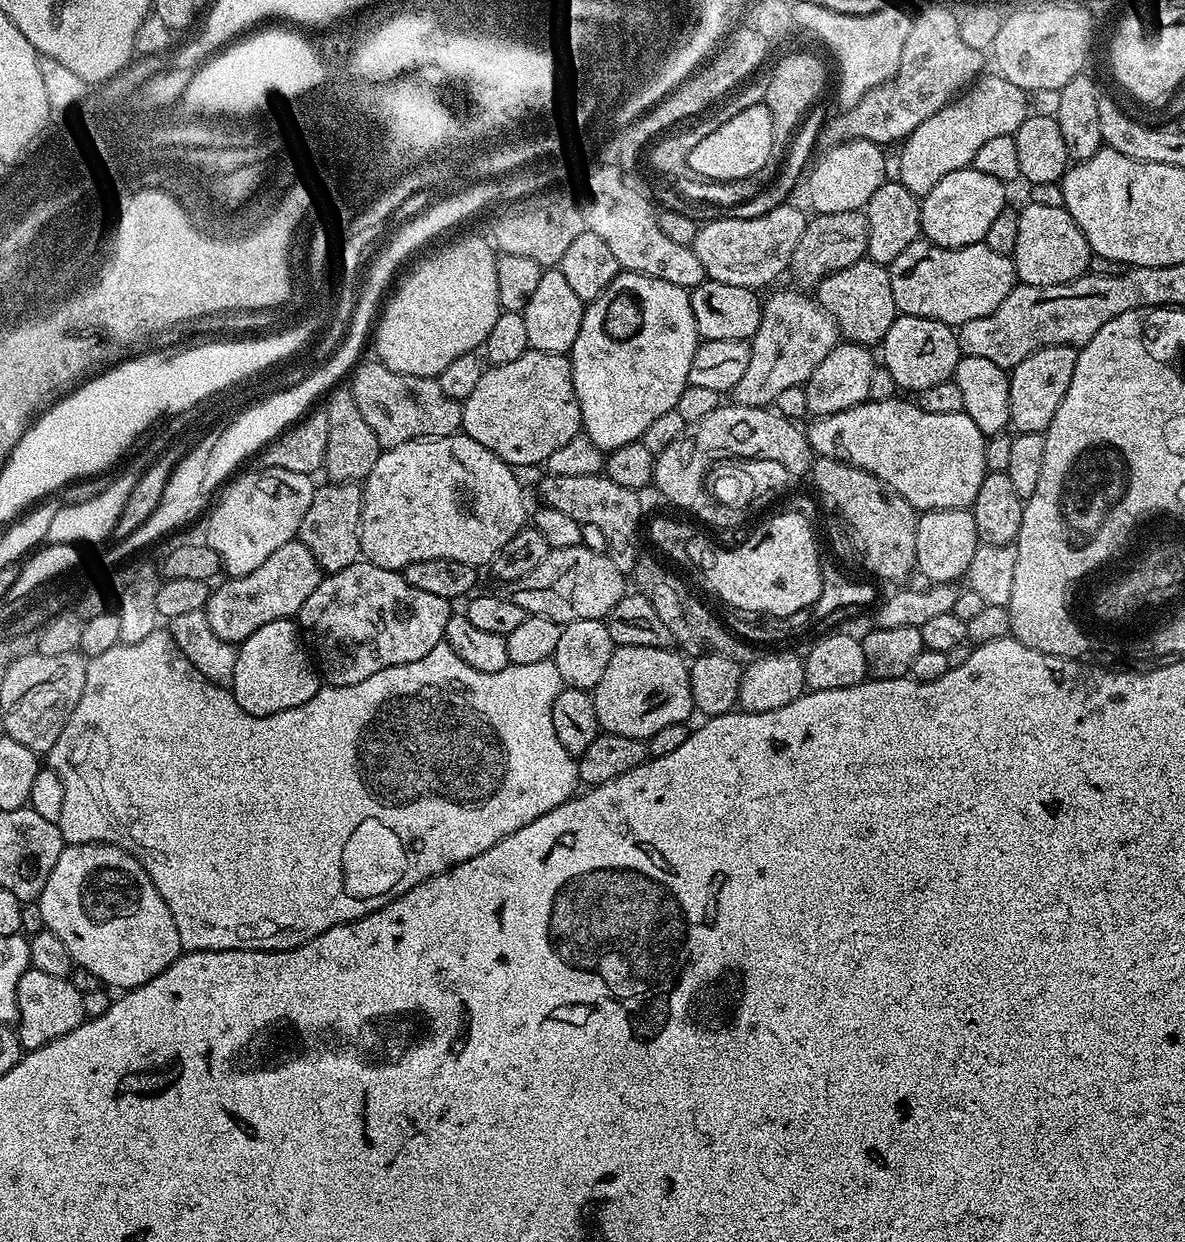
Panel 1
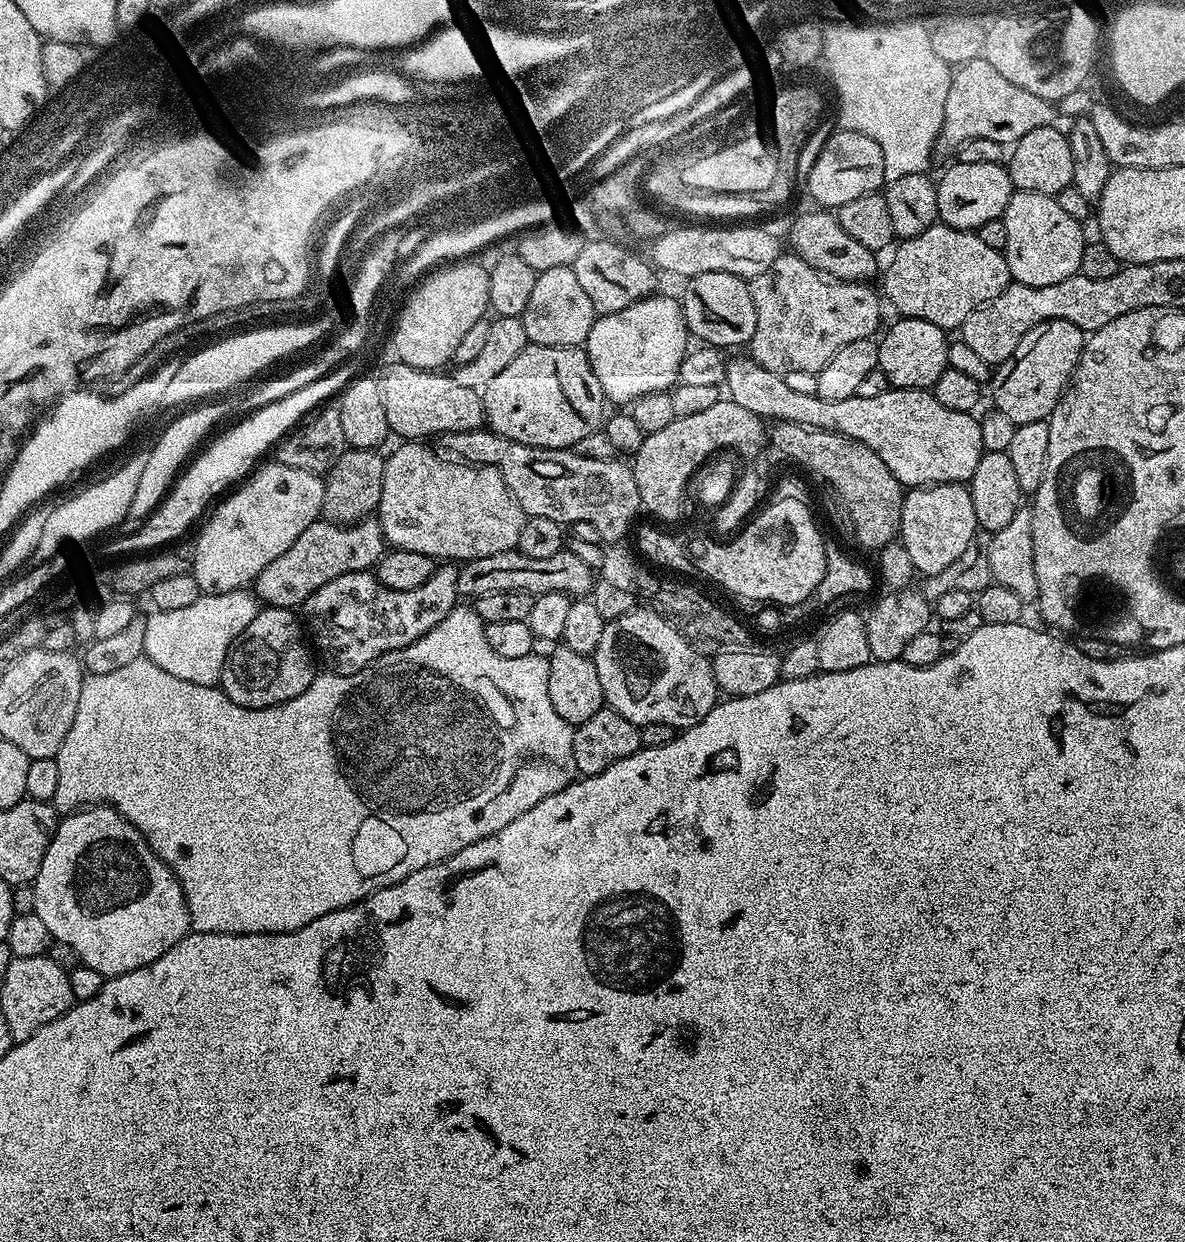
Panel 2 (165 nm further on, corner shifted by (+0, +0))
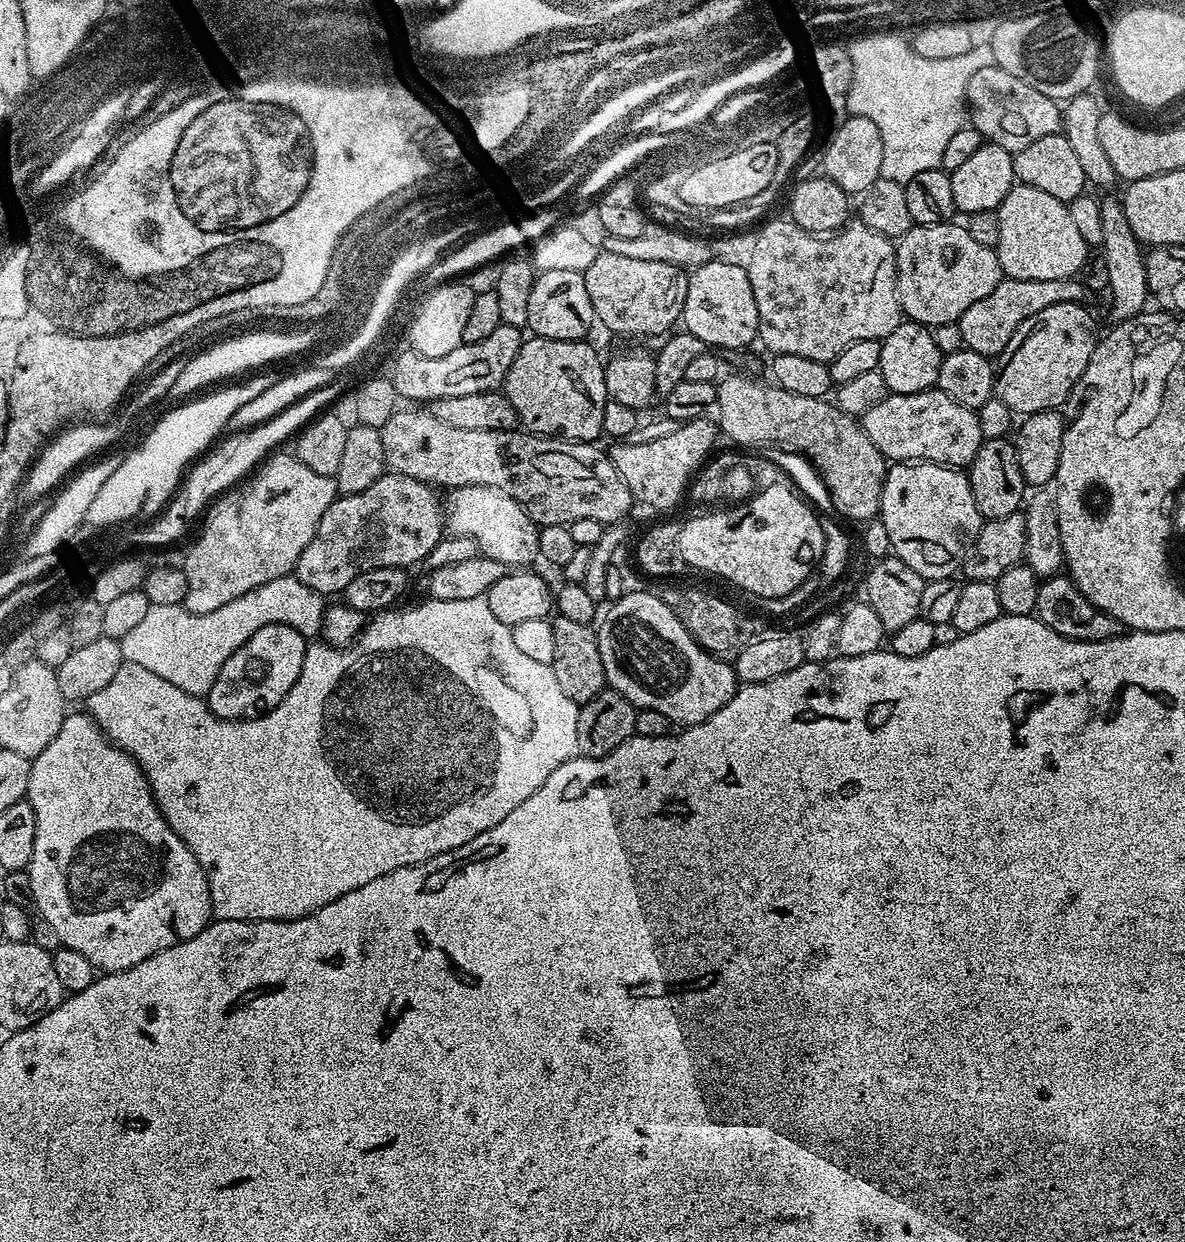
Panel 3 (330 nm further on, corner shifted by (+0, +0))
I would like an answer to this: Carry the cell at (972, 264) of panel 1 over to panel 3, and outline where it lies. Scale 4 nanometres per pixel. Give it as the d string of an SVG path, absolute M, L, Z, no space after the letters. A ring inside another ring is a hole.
M963 223L917 224L899 237L896 244L896 289L901 313L911 323L925 326L957 323L1001 279L995 248L987 248L970 238Z

